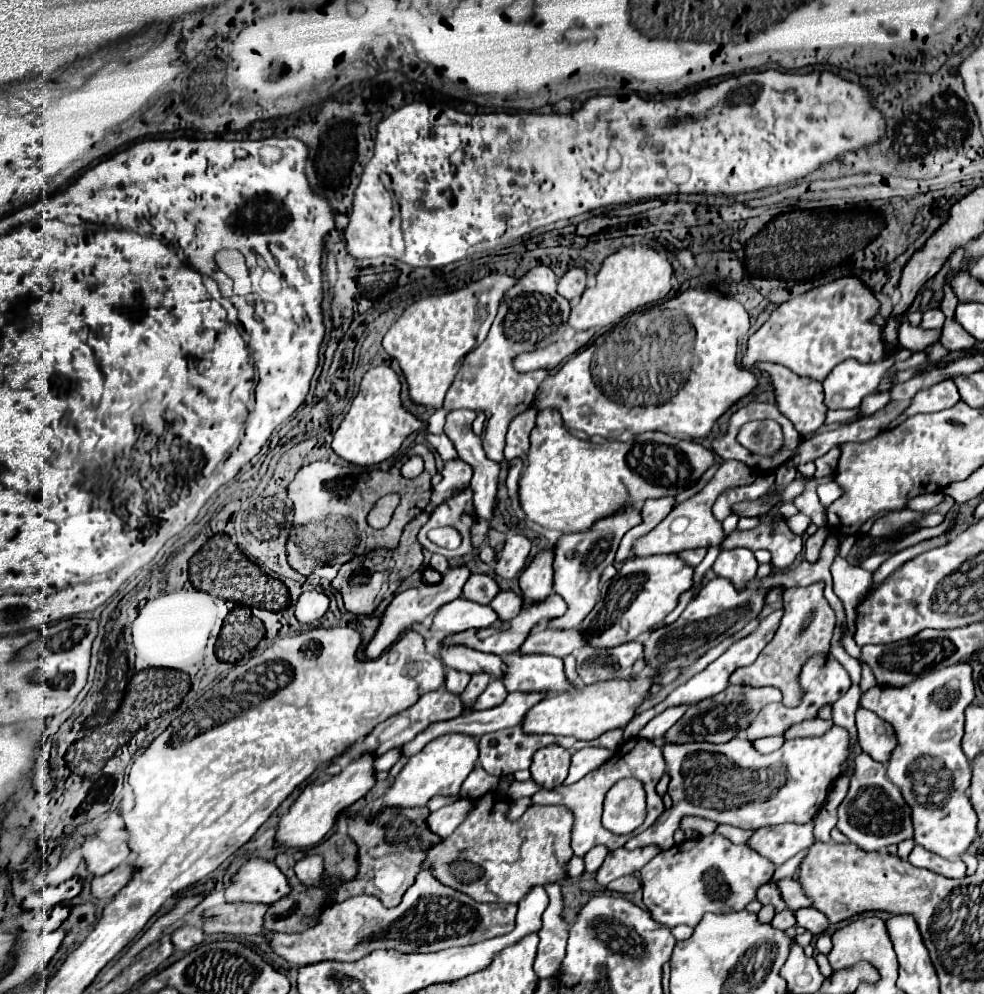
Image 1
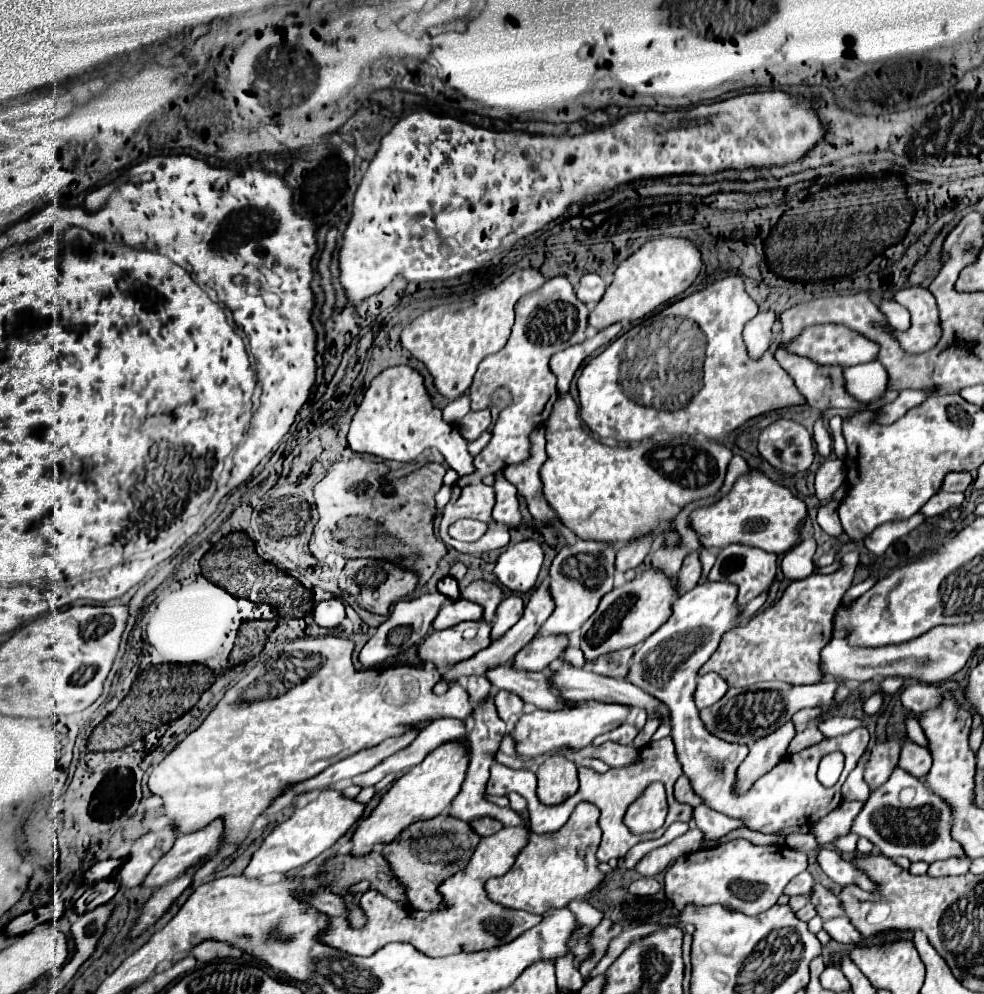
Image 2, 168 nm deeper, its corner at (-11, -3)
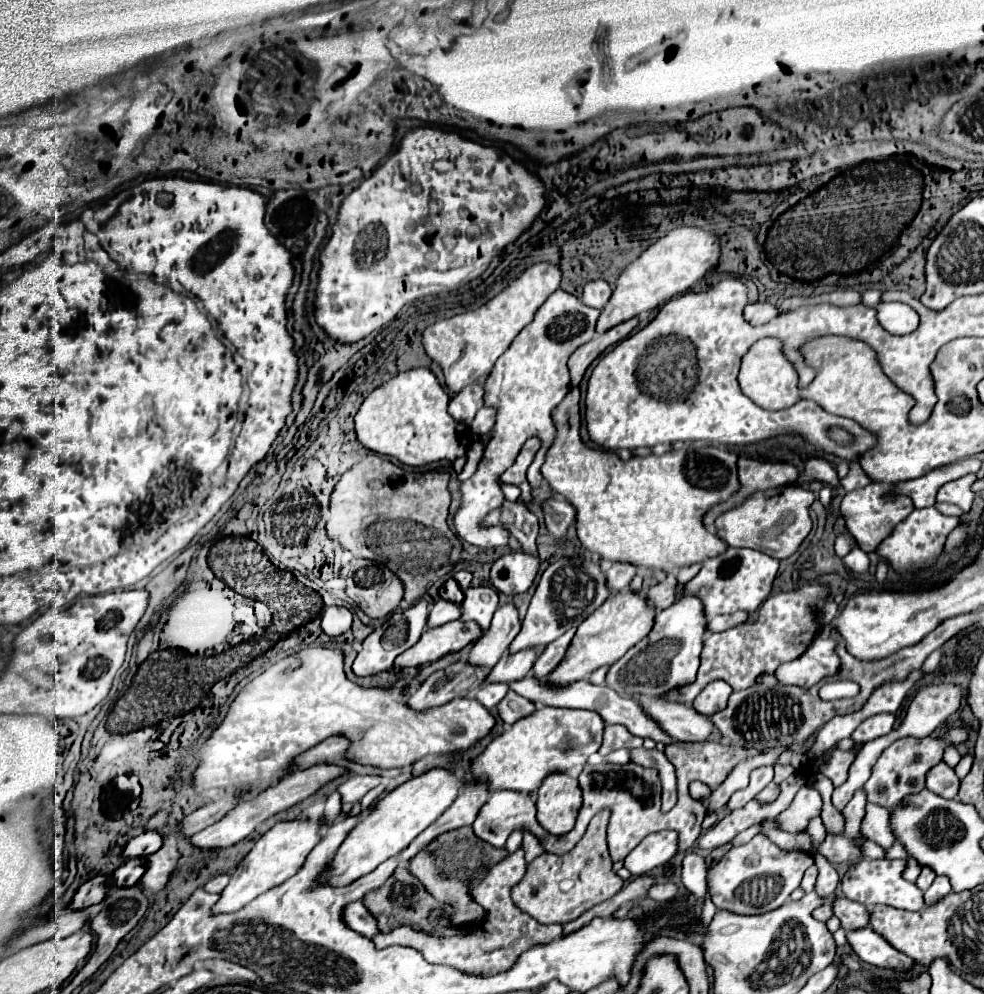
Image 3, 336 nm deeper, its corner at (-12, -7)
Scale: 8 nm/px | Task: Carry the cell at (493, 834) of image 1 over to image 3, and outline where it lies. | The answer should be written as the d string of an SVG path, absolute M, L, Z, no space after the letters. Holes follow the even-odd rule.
M601 810L593 816L583 838L567 854L541 854L527 864L527 872L519 884L511 890L511 900L519 910L527 912L541 924L565 924L581 916L591 906L611 898L623 886L623 880L611 870L611 858L607 852L605 828L609 810Z

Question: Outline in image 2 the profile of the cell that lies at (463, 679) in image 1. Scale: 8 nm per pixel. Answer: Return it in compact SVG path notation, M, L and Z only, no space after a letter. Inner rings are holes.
M470 676L466 690L468 690L468 694L470 694L472 704L478 706L478 704L482 704L482 702L490 696L492 684L488 684L488 678L486 678L486 676Z

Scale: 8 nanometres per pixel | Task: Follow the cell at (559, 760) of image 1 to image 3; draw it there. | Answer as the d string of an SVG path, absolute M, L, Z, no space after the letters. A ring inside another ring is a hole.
M551 772L537 790L537 820L553 834L573 828L581 808L581 788L565 772Z

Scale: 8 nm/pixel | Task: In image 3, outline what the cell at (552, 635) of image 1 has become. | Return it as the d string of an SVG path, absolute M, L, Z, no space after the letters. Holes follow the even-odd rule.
M525 648L517 654L505 654L501 660L491 668L489 676L485 682L513 682L525 678L531 670L535 660L541 656L543 648Z

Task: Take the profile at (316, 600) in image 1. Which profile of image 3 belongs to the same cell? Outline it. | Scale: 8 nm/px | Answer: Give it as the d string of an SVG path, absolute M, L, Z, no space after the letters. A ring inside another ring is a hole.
M329 606L321 610L321 628L327 636L337 638L351 628L351 612L341 606Z

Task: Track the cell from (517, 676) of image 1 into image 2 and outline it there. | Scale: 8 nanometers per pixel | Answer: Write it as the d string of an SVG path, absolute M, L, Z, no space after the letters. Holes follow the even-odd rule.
M554 660L550 664L550 672L552 672L552 684L558 688L558 692L566 698L566 700L574 700L574 702L608 702L608 704L624 704L630 708L642 708L648 714L658 714L662 718L662 724L670 724L670 712L664 706L664 702L656 700L654 696L648 696L644 690L640 690L638 686L630 684L624 678L606 678L600 674L594 674L588 668L574 668L570 664L564 664L564 660Z

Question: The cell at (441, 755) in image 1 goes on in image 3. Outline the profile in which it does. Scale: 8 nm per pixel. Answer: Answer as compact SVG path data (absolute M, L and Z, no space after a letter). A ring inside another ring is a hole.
M431 768L425 774L415 776L391 790L389 794L385 794L385 798L377 800L369 814L365 814L359 820L359 824L349 832L349 836L337 850L335 858L331 860L331 872L325 876L329 884L351 884L359 876L375 870L381 862L405 850L417 838L417 834L421 834L453 804L465 782L465 778L457 778L447 768Z

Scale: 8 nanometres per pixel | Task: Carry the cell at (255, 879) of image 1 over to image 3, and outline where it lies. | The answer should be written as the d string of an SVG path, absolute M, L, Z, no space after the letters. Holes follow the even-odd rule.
M357 900L357 902L347 904L341 914L343 914L343 922L345 922L351 930L359 932L361 936L371 938L373 934L377 934L377 924L375 924L373 916L367 912L367 908L363 906L363 902Z

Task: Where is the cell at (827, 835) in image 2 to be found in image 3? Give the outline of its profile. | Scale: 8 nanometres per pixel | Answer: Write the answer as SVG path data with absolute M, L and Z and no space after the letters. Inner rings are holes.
M867 802L865 816L861 820L861 836L873 840L881 848L889 848L895 842L895 836L889 830L889 810L877 804Z

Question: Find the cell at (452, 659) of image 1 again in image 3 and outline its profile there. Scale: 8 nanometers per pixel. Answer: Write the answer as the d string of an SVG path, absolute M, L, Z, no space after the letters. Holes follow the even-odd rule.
M527 676L523 680L517 680L517 682L511 682L509 688L513 692L517 692L519 696L531 700L533 704L543 704L543 706L553 706L553 708L581 708L581 710L593 710L597 712L607 724L623 724L631 734L635 736L641 736L641 738L653 738L655 742L663 742L663 744L671 744L673 740L669 736L665 736L665 732L653 722L649 720L643 712L641 712L641 706L631 700L631 698L625 698L625 696L619 696L617 692L613 692L613 688L607 688L607 686L595 686L591 682L585 682L585 680L579 680L579 682L573 682L569 686L555 686L555 684L549 684L541 678L535 678L535 676Z

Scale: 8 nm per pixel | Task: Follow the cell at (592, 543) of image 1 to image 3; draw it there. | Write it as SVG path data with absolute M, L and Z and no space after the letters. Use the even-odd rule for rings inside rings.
M571 556L553 562L541 576L539 586L531 598L527 616L521 624L521 632L515 636L509 652L519 652L523 648L545 646L569 628L577 628L589 614L593 614L609 596L605 574L599 568L597 556Z

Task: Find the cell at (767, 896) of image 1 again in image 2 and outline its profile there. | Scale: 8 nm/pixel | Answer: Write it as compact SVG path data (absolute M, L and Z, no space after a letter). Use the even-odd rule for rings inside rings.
M806 870L804 874L798 874L794 880L790 880L790 884L786 886L786 894L788 896L798 896L798 894L806 894L810 888L814 886L814 878L812 874Z

